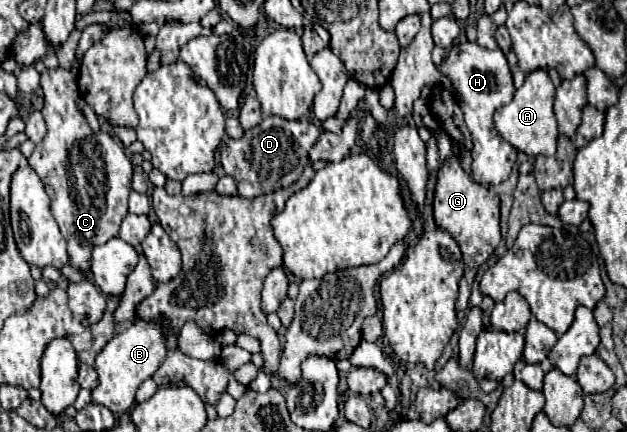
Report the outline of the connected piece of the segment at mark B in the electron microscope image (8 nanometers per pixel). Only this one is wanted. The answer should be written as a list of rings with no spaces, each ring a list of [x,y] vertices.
[[[164,316],[144,320],[136,318],[124,332],[112,336],[112,340],[98,352],[96,356],[96,372],[98,372],[98,386],[92,390],[92,402],[104,404],[114,414],[124,414],[134,404],[136,390],[140,384],[154,376],[160,364],[166,360],[166,332],[168,320]]]

